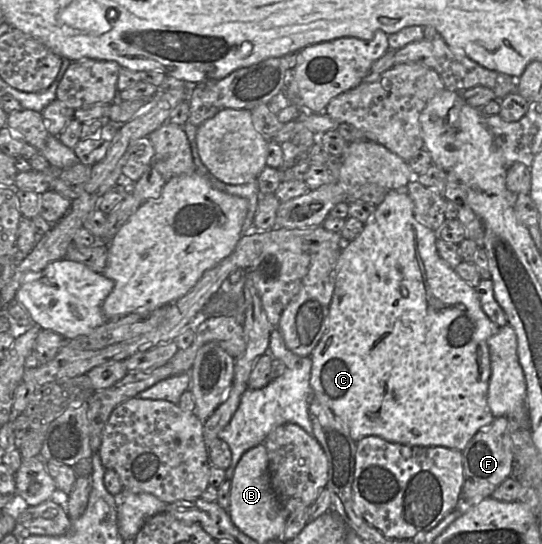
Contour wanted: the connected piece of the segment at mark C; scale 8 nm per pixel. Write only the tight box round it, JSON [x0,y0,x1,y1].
[310,190,499,451]

